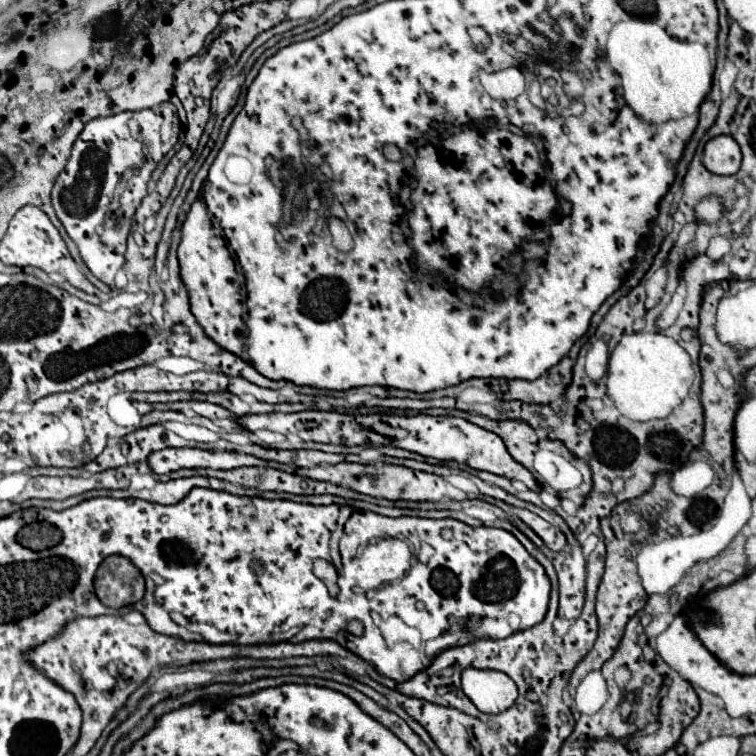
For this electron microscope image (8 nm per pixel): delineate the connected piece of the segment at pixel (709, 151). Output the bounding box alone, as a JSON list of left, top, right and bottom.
[702,135,742,175]

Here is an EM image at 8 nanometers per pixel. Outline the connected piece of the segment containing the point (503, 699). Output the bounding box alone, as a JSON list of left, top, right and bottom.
[462,667,518,713]

